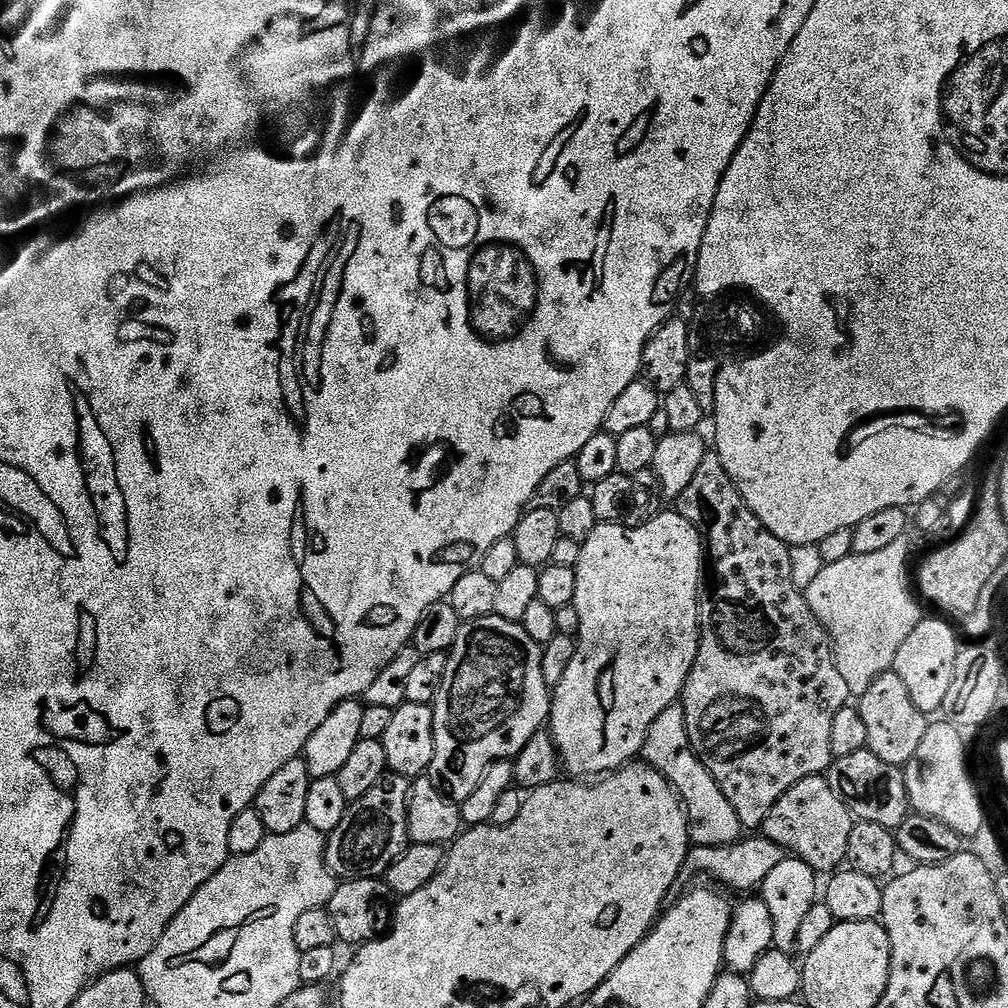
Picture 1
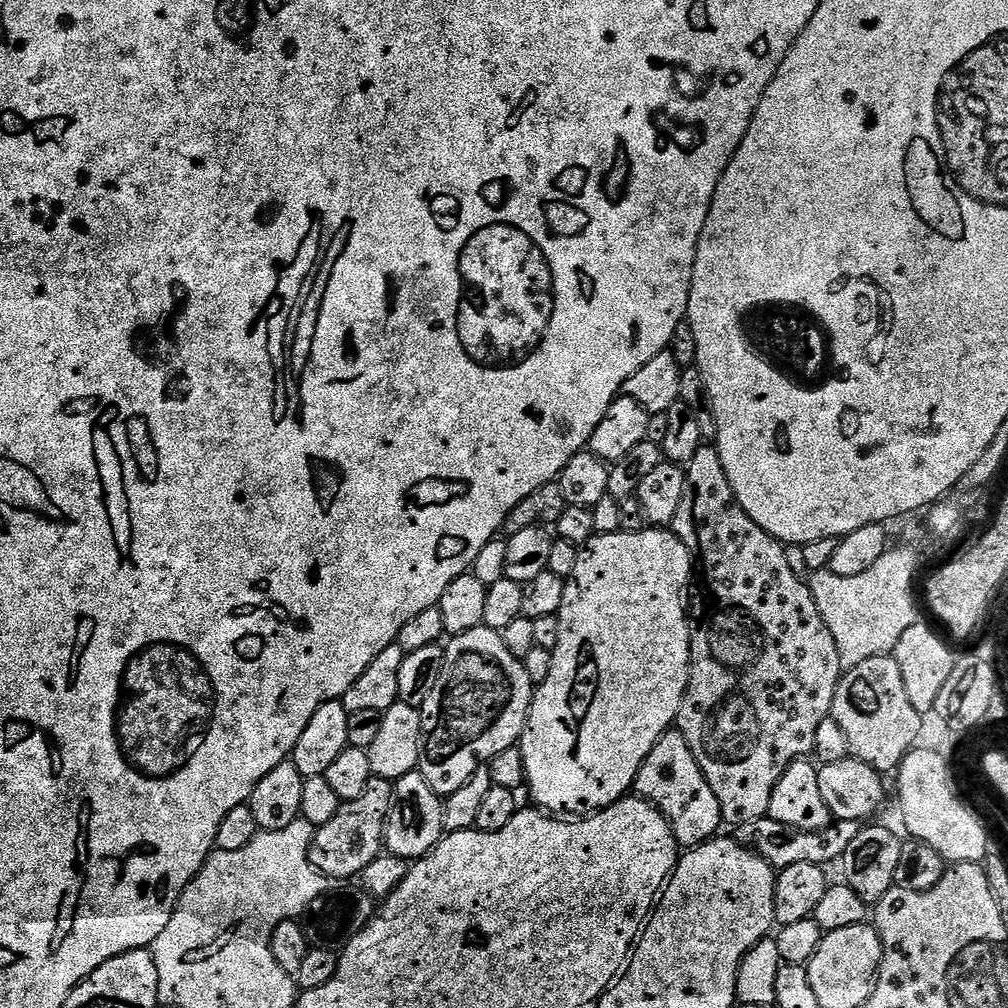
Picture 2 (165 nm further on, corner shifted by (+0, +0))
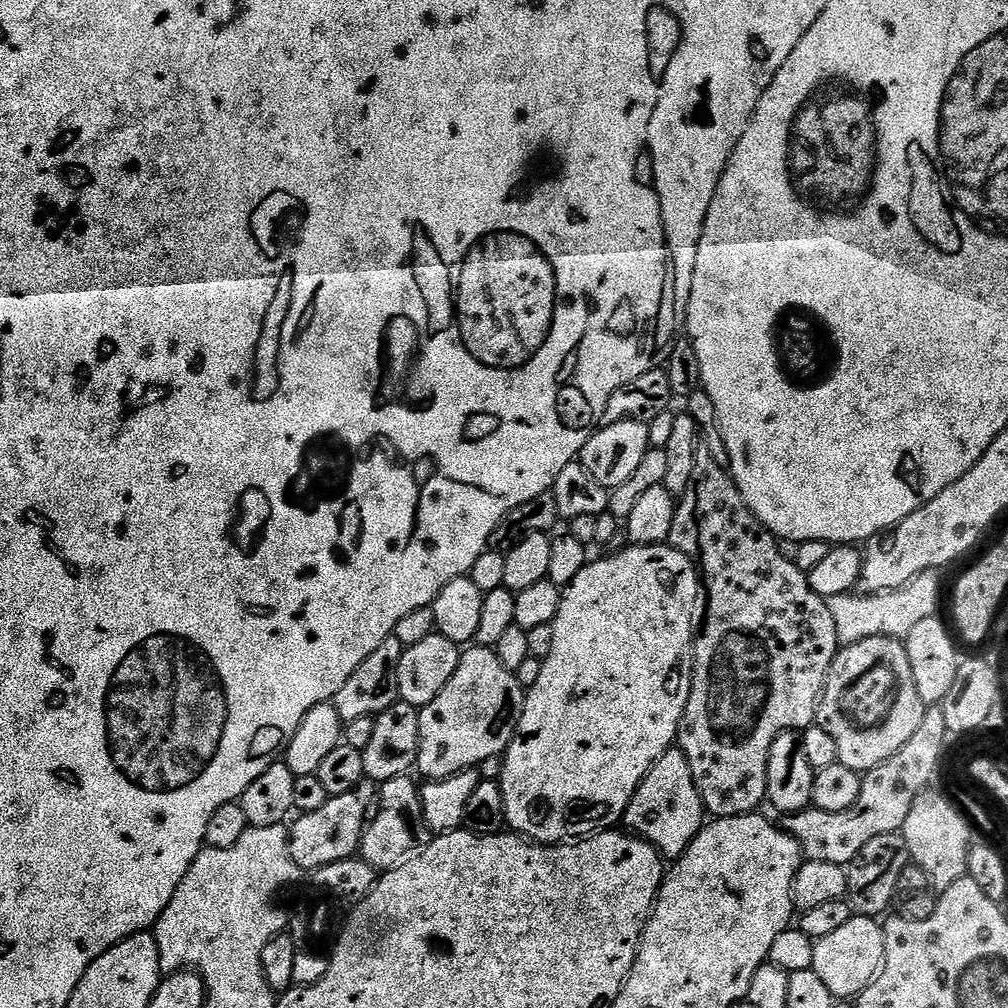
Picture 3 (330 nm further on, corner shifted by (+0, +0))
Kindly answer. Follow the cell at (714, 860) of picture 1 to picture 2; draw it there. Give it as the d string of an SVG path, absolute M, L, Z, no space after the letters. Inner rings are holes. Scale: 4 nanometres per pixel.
M765 818L758 822L746 822L739 825L738 836L743 843L759 852L766 863L779 870L786 866L794 866L798 862L810 862L821 866L829 866L843 861L846 850L854 838L858 838L862 824L858 820L836 820L829 828L817 832L798 830L794 826L786 826L782 822Z

